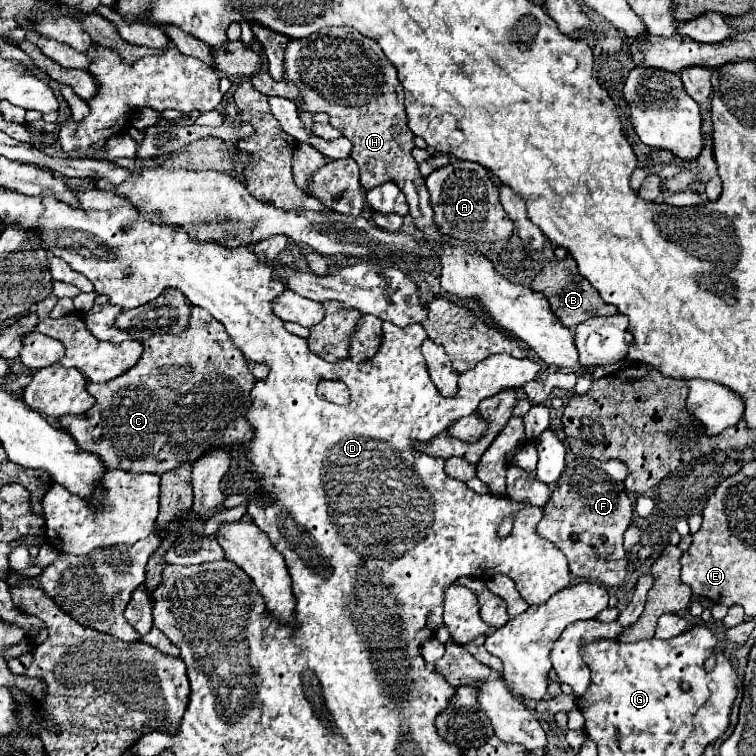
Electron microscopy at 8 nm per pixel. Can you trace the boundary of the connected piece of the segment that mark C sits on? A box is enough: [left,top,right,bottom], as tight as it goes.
[60,306,256,474]

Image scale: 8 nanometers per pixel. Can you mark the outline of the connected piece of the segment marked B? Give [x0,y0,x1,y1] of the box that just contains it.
[532,256,618,328]

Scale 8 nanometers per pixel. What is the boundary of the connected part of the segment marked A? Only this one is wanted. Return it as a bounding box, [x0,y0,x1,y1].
[426,160,514,242]

